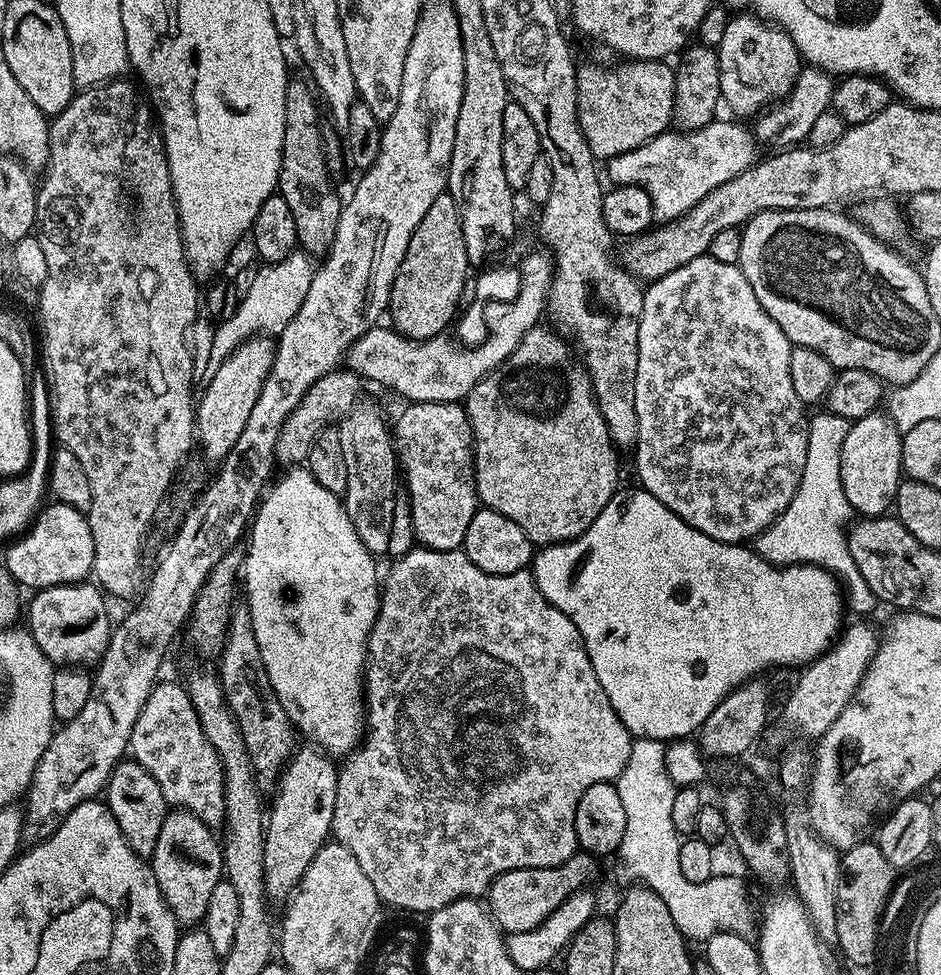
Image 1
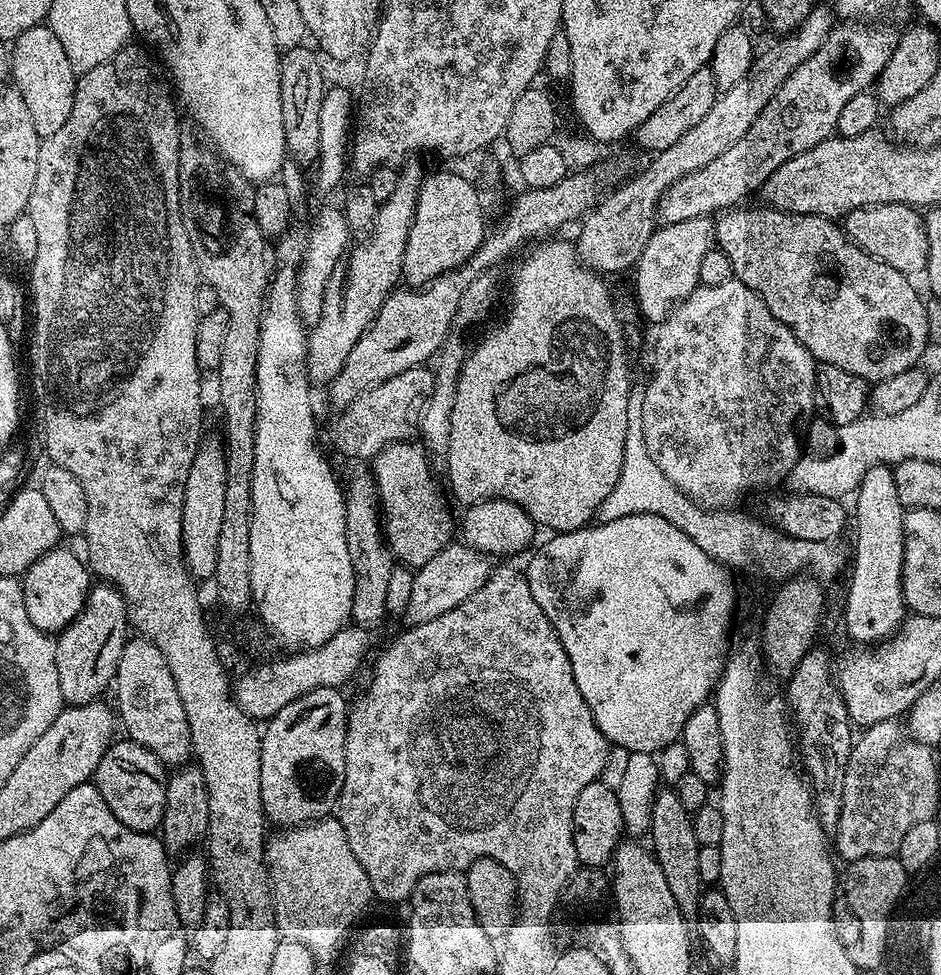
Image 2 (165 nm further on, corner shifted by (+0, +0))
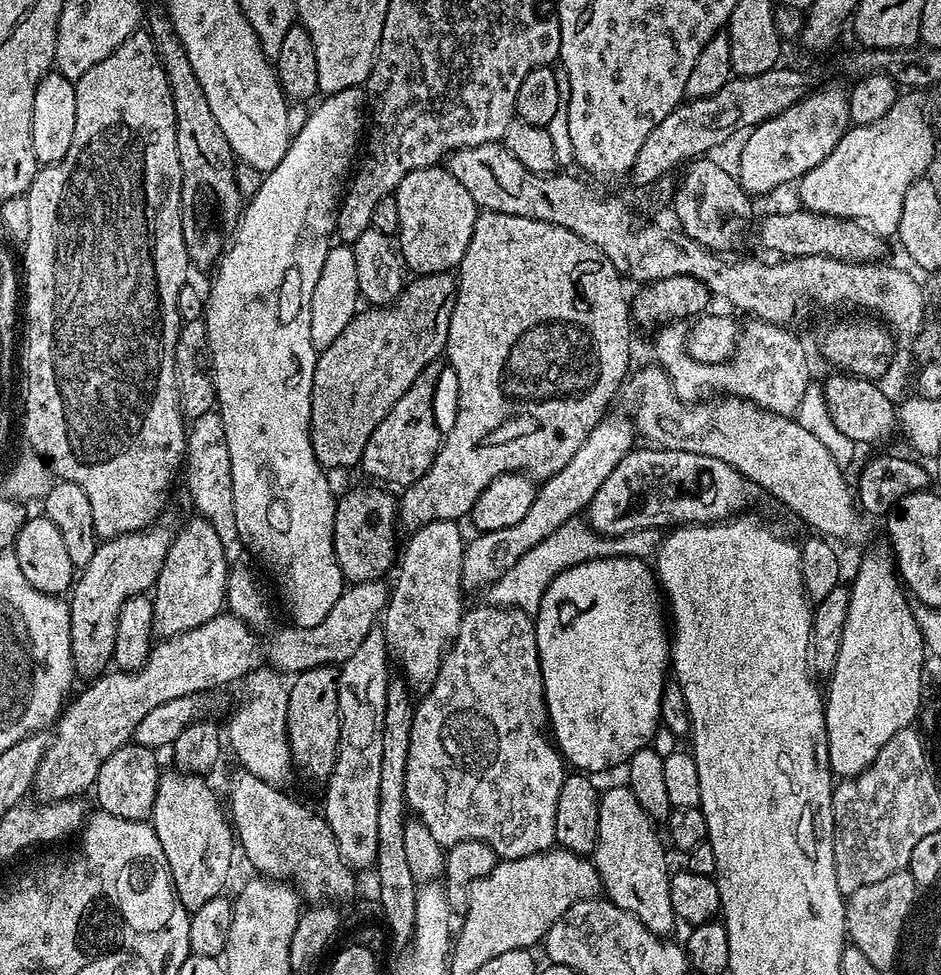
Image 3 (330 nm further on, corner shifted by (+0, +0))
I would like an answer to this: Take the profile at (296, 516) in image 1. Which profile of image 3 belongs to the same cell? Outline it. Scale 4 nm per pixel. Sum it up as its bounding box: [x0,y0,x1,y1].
[203,87,369,628]

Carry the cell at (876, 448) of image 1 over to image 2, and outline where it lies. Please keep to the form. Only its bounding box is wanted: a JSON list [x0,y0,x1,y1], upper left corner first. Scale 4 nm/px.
[844,464,906,646]

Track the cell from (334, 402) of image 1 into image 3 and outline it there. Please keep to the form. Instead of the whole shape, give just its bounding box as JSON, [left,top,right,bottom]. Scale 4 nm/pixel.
[359,359,446,486]

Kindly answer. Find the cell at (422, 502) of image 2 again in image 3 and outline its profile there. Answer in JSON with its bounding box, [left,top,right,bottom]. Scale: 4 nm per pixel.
[334,486,398,585]

